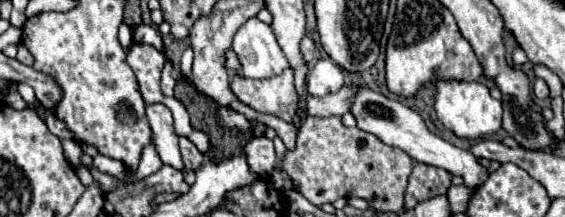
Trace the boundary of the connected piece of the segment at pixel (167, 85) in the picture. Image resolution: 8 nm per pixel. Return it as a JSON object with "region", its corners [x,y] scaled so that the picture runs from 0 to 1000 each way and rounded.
{"region":[[[292,253],[292,300],[288,300],[288,327],[285,327],[285,410],[288,410],[288,438],[303,447],[306,410],[310,410],[310,382],[313,382],[313,364],[306,355],[306,290]]]}

